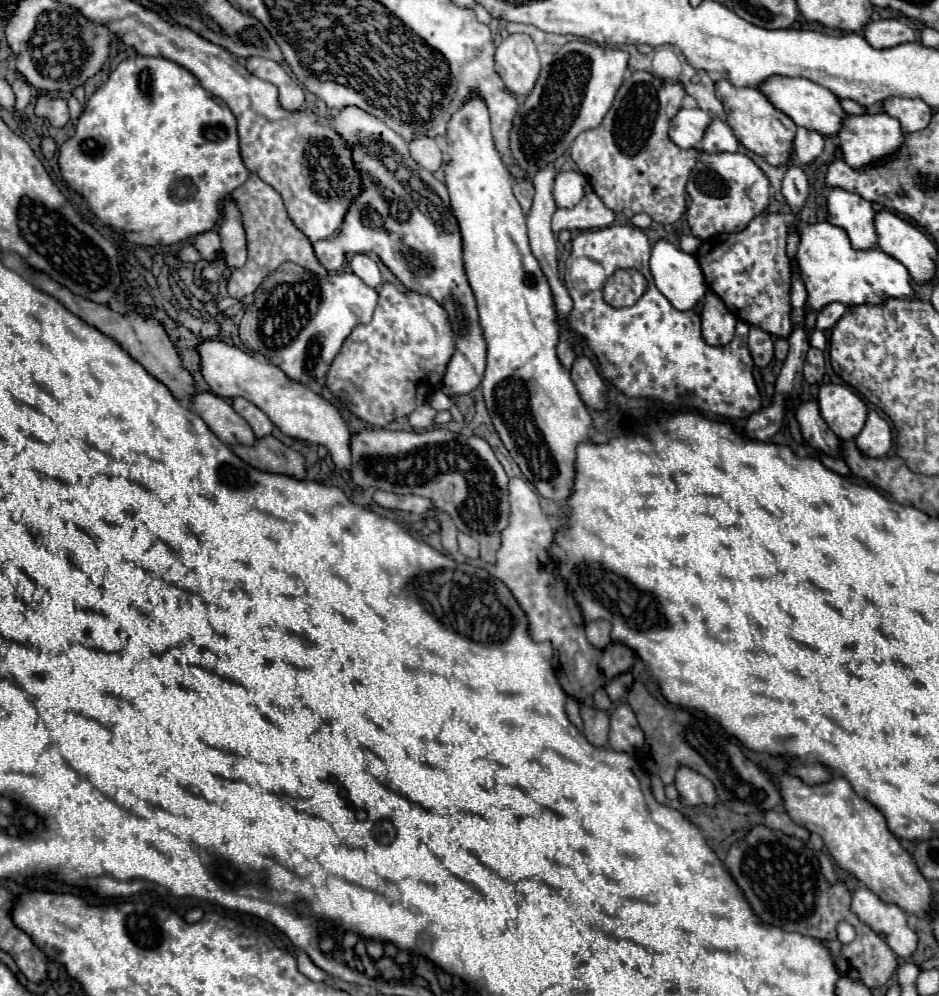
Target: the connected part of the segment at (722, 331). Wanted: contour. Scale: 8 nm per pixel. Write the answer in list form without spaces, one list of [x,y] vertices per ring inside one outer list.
[[[707,291],[703,299],[703,309],[701,309],[703,339],[709,345],[727,345],[733,339],[735,321],[737,317],[727,311],[723,301],[715,293]]]

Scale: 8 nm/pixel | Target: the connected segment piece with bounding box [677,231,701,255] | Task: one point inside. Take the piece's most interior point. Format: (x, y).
(689, 244)

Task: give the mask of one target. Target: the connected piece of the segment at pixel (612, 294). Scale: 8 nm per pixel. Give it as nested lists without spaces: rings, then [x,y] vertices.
[[[617,269],[603,287],[603,297],[613,307],[625,307],[639,301],[647,289],[647,279],[637,269]]]

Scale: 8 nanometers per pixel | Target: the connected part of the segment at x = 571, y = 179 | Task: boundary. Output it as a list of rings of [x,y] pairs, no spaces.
[[[575,171],[559,173],[555,179],[555,185],[553,185],[553,199],[555,199],[557,207],[565,207],[565,209],[575,207],[583,197],[581,189],[585,183],[587,183],[587,179],[581,173],[575,173]]]

